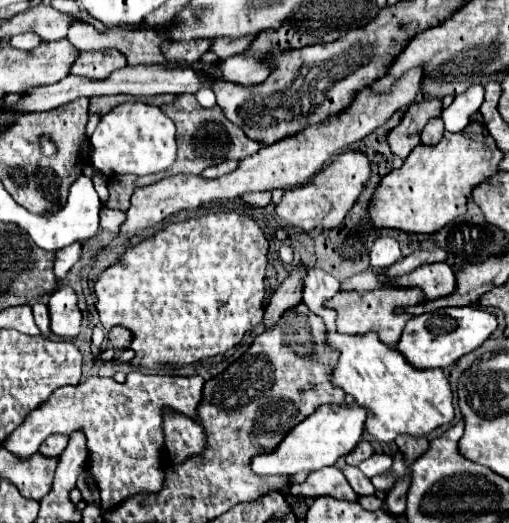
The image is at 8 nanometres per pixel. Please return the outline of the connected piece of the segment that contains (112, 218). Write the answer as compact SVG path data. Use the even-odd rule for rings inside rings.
M102 208L102 216L100 216L100 228L108 230L112 234L120 232L120 226L126 220L126 212L120 210L110 210L110 208Z

